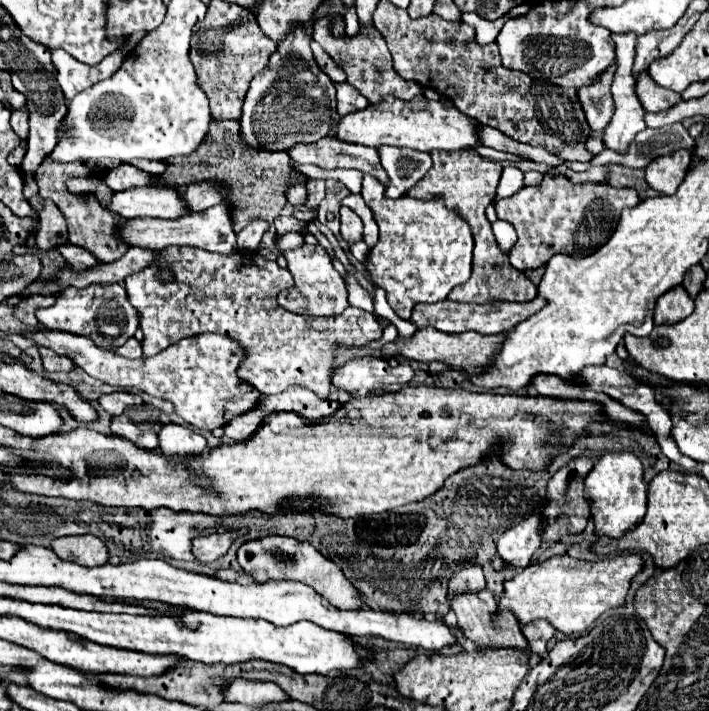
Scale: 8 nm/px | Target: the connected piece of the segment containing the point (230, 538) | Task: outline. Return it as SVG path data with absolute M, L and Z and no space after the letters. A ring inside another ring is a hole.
M228 532L228 534L210 534L210 536L202 536L202 538L194 538L192 540L192 552L196 556L196 560L200 560L202 564L214 562L220 556L224 556L230 548L230 544L234 542L236 534Z

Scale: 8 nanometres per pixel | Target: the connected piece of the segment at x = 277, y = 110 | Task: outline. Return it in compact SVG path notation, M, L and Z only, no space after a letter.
M316 12L310 22L292 24L292 30L276 46L268 66L254 76L244 100L244 116L240 120L242 136L250 146L266 146L266 150L288 150L298 142L318 142L328 136L332 124L340 120L336 112L334 82L318 68L310 40L314 34Z

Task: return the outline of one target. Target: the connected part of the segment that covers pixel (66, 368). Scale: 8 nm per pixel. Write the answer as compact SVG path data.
M40 346L40 356L42 356L42 362L44 362L44 368L48 372L70 372L76 368L76 364L72 362L70 356L64 356L64 354L56 354L54 350L50 348L44 348Z

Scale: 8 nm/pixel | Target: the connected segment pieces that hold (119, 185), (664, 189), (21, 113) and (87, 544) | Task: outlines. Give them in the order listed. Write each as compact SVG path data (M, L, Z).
M120 164L118 168L112 168L106 176L104 182L112 188L112 190L126 190L126 188L134 188L134 186L150 186L154 182L152 174L146 174L130 164Z
M676 150L668 156L652 160L646 168L646 180L650 188L660 194L676 194L686 172L692 164L692 150Z
M18 110L18 112L12 112L12 130L16 132L16 136L26 142L28 138L28 110Z
M92 534L56 538L52 540L52 550L62 560L72 560L86 566L100 566L108 562L108 548Z

